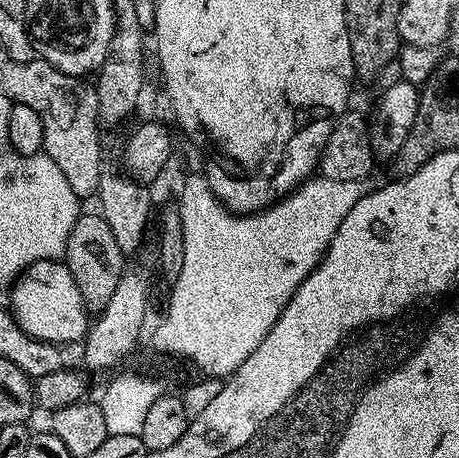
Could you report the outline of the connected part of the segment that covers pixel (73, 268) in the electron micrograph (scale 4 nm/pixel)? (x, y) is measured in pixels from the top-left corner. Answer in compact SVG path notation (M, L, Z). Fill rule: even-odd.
M98 211L80 212L77 223L73 223L73 231L69 235L65 263L77 283L77 291L81 291L84 305L88 310L102 311L112 298L113 291L117 291L117 283L125 268L123 249L117 247L113 227L109 227L102 213Z

